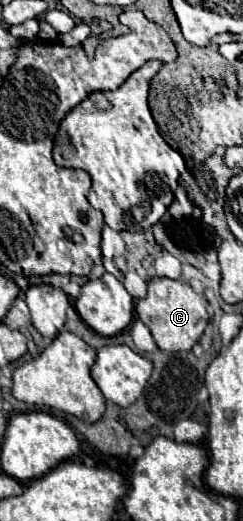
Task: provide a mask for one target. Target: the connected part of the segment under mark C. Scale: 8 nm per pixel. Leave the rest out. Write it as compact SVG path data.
M161 277L149 279L147 295L137 301L135 313L149 327L157 347L169 353L189 351L199 341L209 323L209 303L205 295L195 293L191 285L185 281L173 281Z

